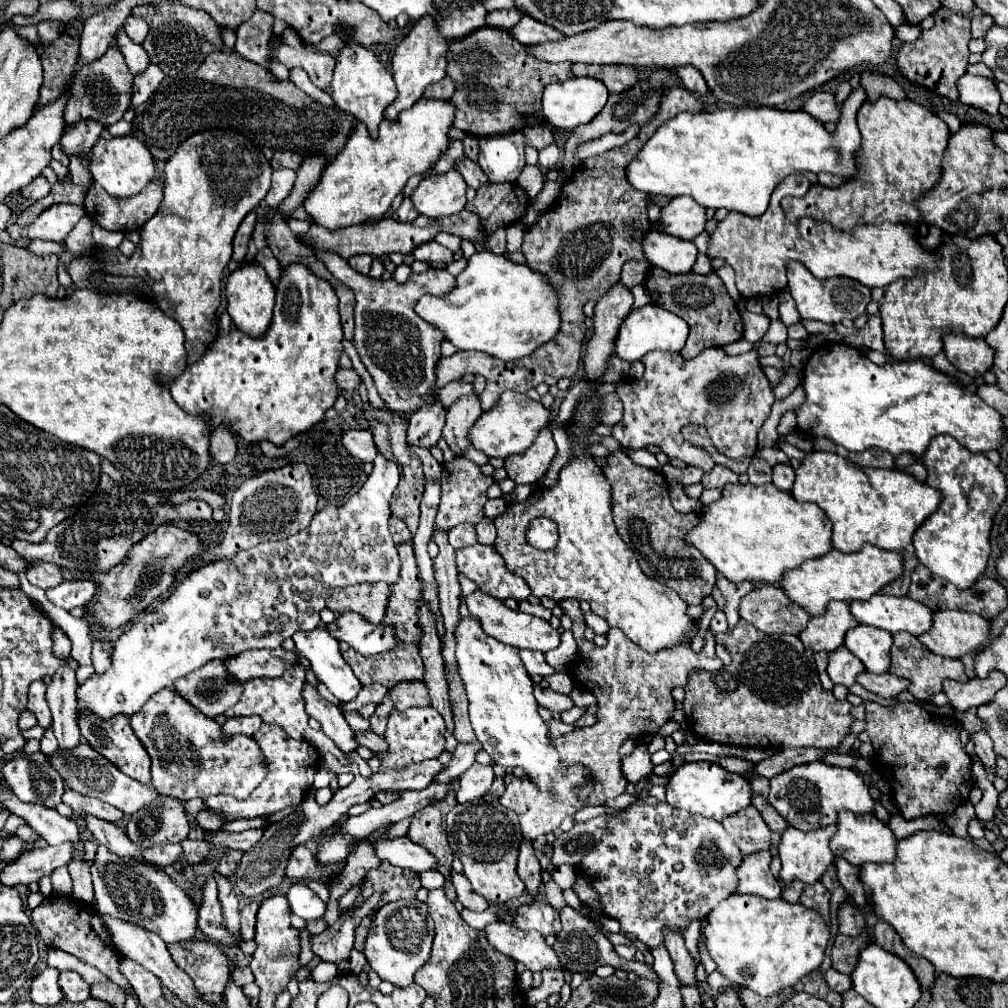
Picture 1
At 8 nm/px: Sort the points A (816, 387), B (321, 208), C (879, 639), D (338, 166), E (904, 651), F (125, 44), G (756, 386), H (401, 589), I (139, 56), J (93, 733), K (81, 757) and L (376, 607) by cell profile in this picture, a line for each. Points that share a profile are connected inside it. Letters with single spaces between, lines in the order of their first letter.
A
B D
C
E
F I
G
H
J
K
L

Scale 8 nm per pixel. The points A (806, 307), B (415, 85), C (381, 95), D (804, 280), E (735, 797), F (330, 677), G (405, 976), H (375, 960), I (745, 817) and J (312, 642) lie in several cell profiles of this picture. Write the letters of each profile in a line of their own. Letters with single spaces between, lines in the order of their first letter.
A D
B
C
E
F J
G H
I

